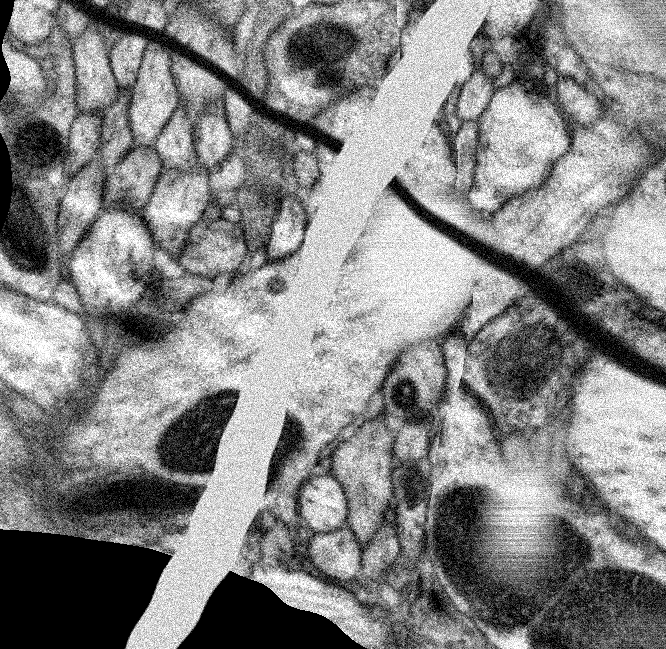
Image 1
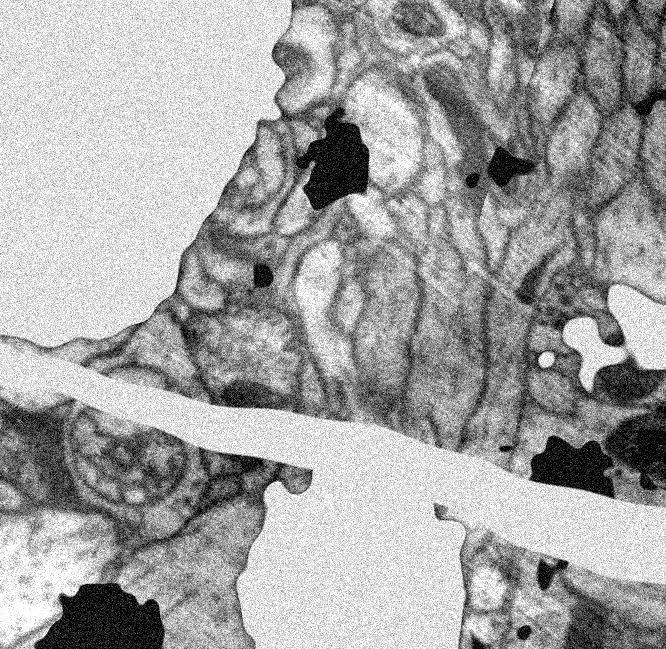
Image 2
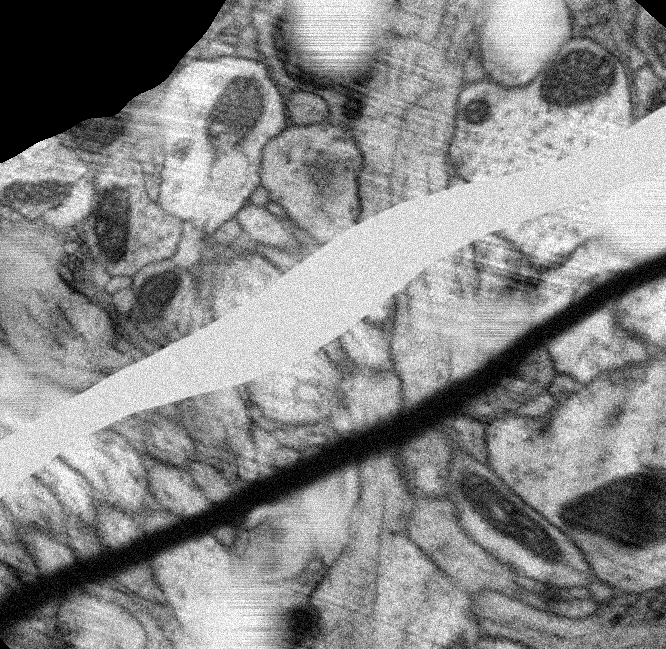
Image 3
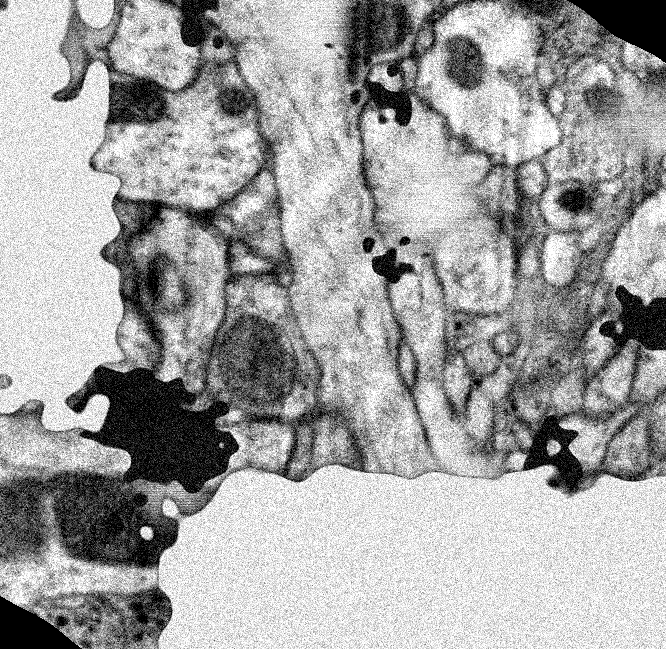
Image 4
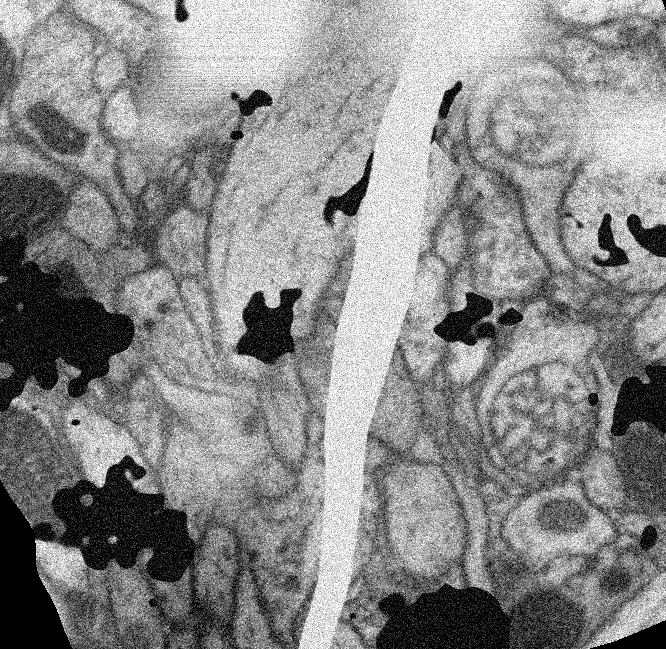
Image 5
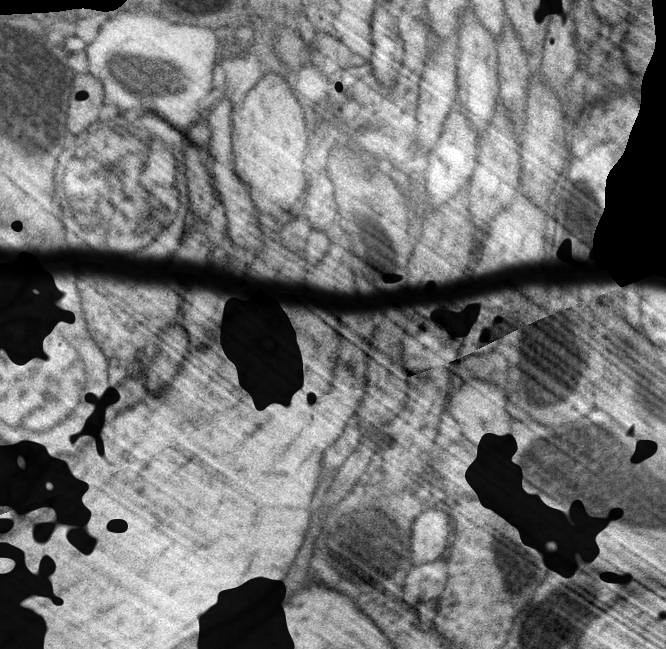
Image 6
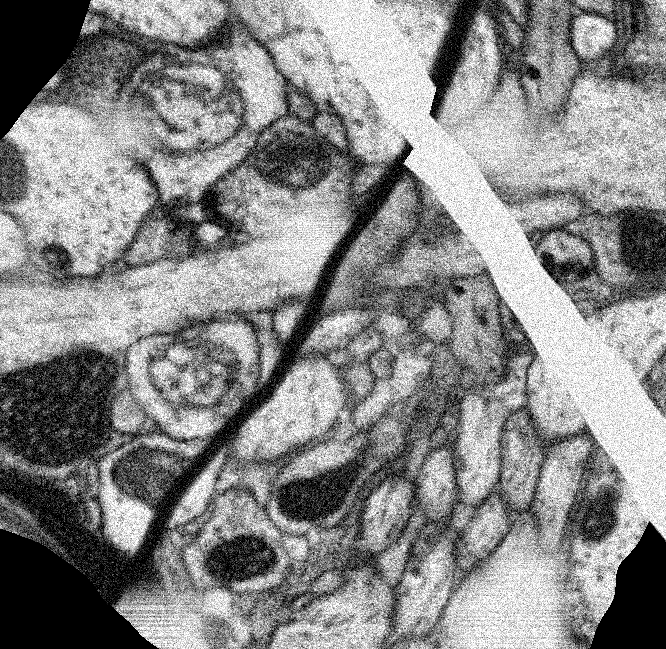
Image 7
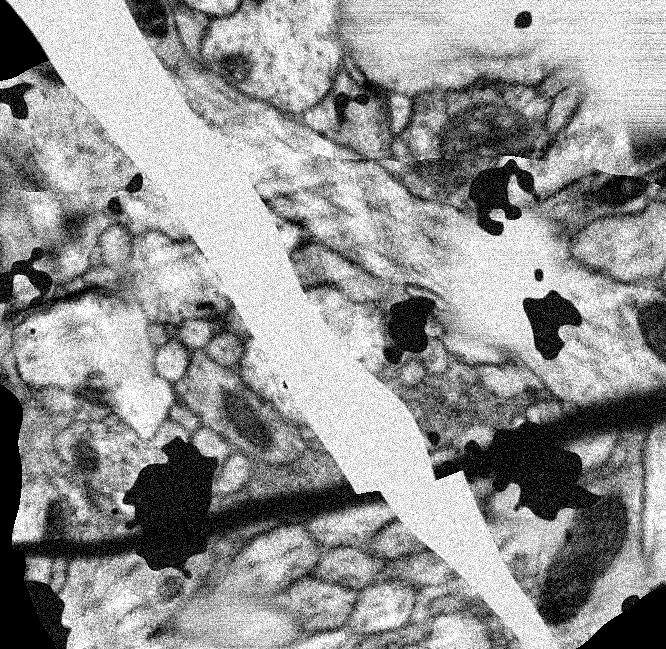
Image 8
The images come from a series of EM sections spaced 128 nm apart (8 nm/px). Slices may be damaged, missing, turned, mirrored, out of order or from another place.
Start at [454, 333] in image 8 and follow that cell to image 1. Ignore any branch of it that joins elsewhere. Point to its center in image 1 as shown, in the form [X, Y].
[288, 233]

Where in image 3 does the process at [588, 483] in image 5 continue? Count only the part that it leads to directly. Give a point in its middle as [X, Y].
[307, 108]

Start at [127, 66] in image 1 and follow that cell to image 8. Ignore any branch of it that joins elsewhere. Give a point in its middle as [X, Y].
[354, 568]

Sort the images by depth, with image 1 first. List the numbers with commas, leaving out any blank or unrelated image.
1, 8, 4, 3, 7, 2, 6, 5

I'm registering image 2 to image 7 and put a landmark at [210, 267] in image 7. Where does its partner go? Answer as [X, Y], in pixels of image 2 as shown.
[213, 272]

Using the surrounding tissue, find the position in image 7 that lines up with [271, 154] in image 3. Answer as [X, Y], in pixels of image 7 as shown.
[184, 430]

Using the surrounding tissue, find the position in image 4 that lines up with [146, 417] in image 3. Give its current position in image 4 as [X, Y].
[634, 277]

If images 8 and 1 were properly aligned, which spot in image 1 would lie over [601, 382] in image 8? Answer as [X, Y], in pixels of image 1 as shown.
[229, 321]

